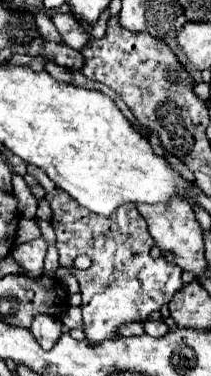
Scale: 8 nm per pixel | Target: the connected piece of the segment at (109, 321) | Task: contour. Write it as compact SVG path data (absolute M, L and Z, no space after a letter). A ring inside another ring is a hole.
M27 165L27 173L33 175L45 189L45 199L53 209L51 225L57 233L57 251L61 267L71 269L77 277L83 293L83 321L85 321L85 337L91 341L113 339L115 329L121 323L129 321L145 321L153 311L159 311L167 305L173 295L183 287L181 267L169 263L165 257L153 259L149 255L155 245L151 233L147 231L145 219L133 205L119 207L111 217L97 217L97 213L89 213L81 209L69 193L61 193L41 169ZM77 255L89 255L91 267L81 271L73 267Z

